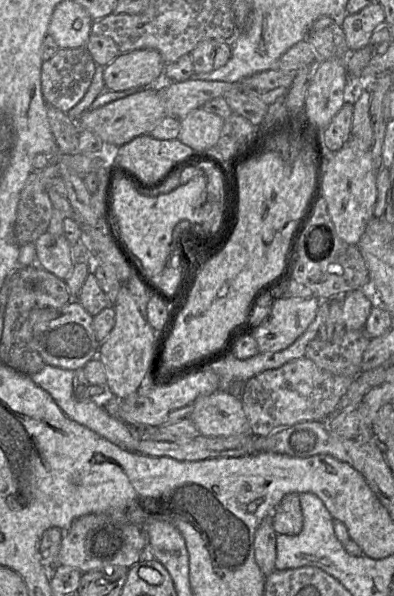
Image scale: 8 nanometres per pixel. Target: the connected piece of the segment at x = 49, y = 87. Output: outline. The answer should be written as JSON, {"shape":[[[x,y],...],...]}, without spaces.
{"shape":[[[86,48],[62,49],[42,63],[41,90],[47,105],[67,113],[85,95],[95,73],[96,63]]]}

